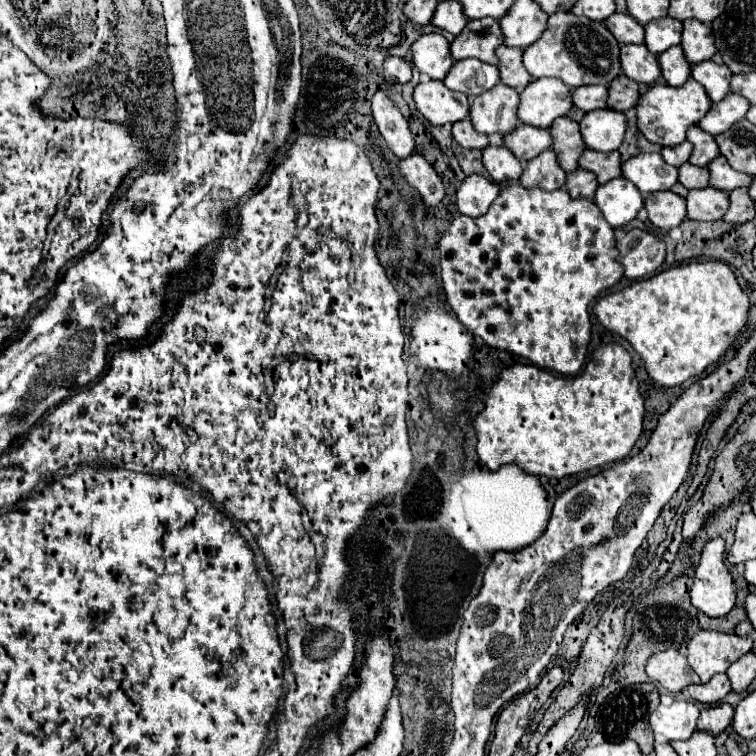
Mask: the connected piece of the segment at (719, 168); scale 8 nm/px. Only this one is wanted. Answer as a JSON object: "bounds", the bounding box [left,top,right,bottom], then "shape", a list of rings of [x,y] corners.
{"bounds":[706,156,752,192],"shape":[[[724,156],[714,158],[706,168],[710,172],[710,180],[708,180],[710,186],[716,188],[716,190],[722,190],[722,192],[730,192],[734,188],[748,186],[750,180],[752,180],[752,176],[732,170],[730,164],[724,160]]]}

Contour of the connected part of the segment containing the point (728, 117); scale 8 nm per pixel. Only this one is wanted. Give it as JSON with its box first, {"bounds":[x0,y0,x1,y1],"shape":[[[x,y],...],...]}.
{"bounds":[698,92,750,136],"shape":[[[730,92],[720,102],[714,102],[710,106],[706,116],[698,122],[698,126],[704,132],[716,136],[718,132],[726,132],[736,120],[742,120],[746,116],[748,108],[750,108],[750,104],[744,98]]]}

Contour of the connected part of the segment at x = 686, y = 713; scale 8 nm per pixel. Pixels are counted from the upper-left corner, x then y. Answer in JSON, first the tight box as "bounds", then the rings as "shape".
{"bounds":[650,700,700,740],"shape":[[[690,700],[672,702],[670,706],[658,706],[650,714],[650,726],[658,738],[664,740],[686,740],[696,730],[700,708]]]}

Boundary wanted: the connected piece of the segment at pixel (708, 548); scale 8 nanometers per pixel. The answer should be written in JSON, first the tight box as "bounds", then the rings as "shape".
{"bounds":[690,540,736,618],"shape":[[[708,540],[690,586],[692,604],[706,616],[720,618],[734,608],[736,588],[724,564],[724,540]]]}

